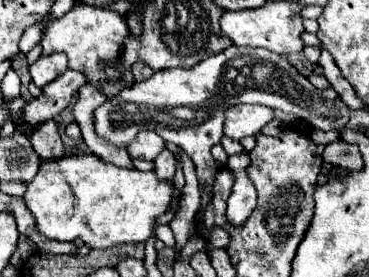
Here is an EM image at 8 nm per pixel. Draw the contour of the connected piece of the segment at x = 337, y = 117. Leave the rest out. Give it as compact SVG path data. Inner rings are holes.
M230 46L220 54L198 62L190 70L158 70L148 80L134 82L132 86L122 88L114 98L108 98L94 110L92 120L96 134L122 150L126 150L136 134L146 128L158 132L166 142L180 146L196 164L202 206L206 206L210 184L220 168L210 154L210 146L218 144L222 138L224 112L240 102L282 110L306 120L318 130L340 130L348 122L348 106L332 88L316 90L284 56L248 46Z

